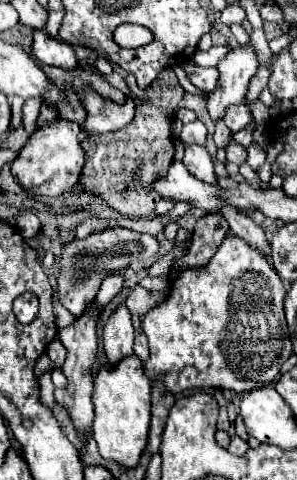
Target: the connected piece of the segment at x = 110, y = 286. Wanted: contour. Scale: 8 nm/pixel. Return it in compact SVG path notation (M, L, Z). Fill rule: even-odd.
M109 274L101 283L100 289L95 297L95 302L100 308L108 304L123 287L124 278L121 275Z

